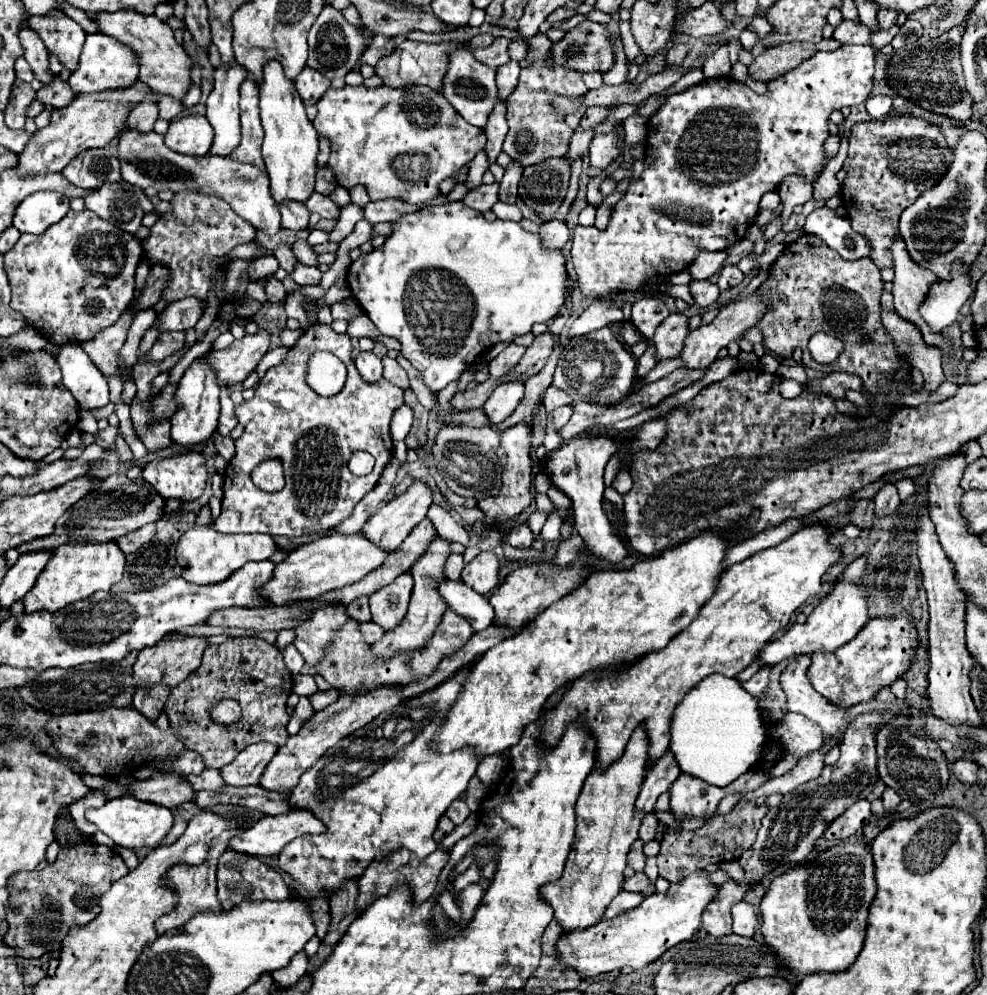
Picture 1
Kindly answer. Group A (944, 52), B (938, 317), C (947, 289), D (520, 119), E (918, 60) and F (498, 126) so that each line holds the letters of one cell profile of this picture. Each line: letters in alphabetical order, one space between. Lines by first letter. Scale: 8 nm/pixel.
A E
B C
D
F

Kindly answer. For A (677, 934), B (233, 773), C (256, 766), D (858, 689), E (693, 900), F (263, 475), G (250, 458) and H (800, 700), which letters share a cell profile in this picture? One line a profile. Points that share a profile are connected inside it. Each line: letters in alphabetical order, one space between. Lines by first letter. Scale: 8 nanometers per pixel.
A E
B C
D
F
G
H

